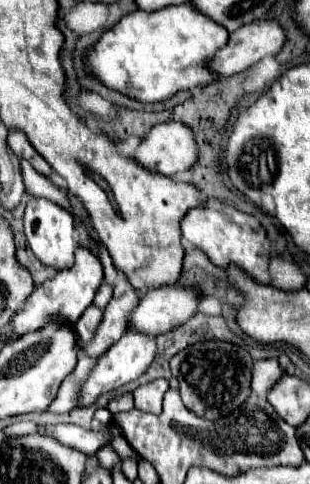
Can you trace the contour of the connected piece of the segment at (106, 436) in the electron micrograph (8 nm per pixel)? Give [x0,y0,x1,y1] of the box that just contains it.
[40,422,122,454]

